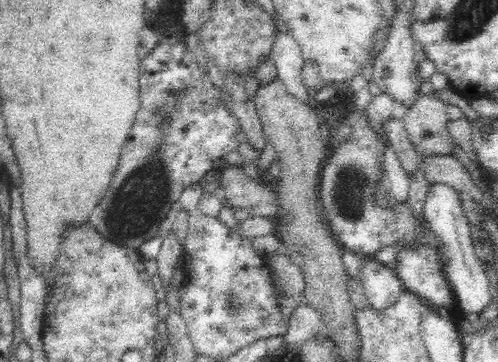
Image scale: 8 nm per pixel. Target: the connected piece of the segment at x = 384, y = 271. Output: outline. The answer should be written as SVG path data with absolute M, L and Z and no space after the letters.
M366 257L360 267L361 283L370 307L381 311L394 304L404 291L395 269L371 257Z

